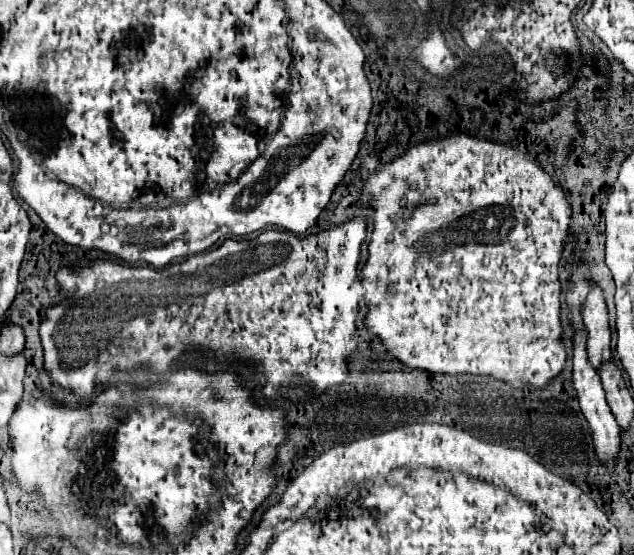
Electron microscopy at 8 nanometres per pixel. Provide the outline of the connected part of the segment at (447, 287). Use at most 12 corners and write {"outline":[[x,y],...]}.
{"outline":[[512,145],[380,165],[366,327],[406,367],[560,373],[570,203]]}

